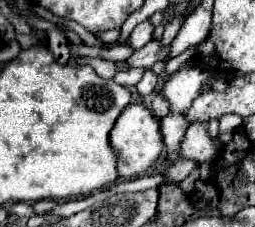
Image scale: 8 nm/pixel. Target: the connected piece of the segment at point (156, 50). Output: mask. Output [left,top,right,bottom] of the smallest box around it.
[125,41,169,69]

